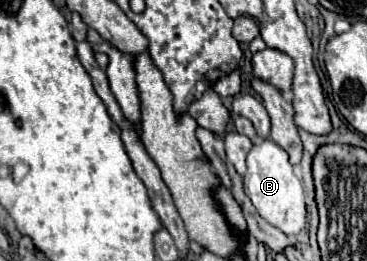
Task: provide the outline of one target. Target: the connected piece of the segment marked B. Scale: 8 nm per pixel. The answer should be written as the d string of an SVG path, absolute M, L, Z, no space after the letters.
M265 139L261 143L255 143L253 149L249 151L247 173L245 173L245 193L251 199L257 213L273 227L281 229L287 235L297 235L299 231L303 231L307 223L303 183L299 177L295 177L295 171L289 163L289 155L275 141Z

